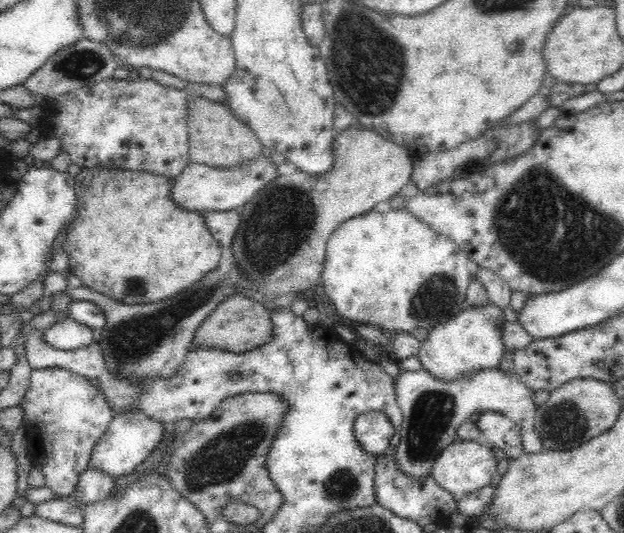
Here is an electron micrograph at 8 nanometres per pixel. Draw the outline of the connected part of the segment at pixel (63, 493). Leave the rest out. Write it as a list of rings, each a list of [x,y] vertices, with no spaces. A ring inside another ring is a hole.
[[[61,367],[32,368],[32,371],[30,371],[30,385],[24,391],[19,405],[27,419],[26,437],[30,443],[32,465],[41,466],[46,479],[45,487],[48,487],[56,497],[70,499],[76,492],[78,480],[88,467],[90,451],[92,451],[94,443],[98,441],[99,437],[102,437],[114,416],[107,397],[102,393],[102,390],[92,386],[88,378],[82,377],[73,371]]]

